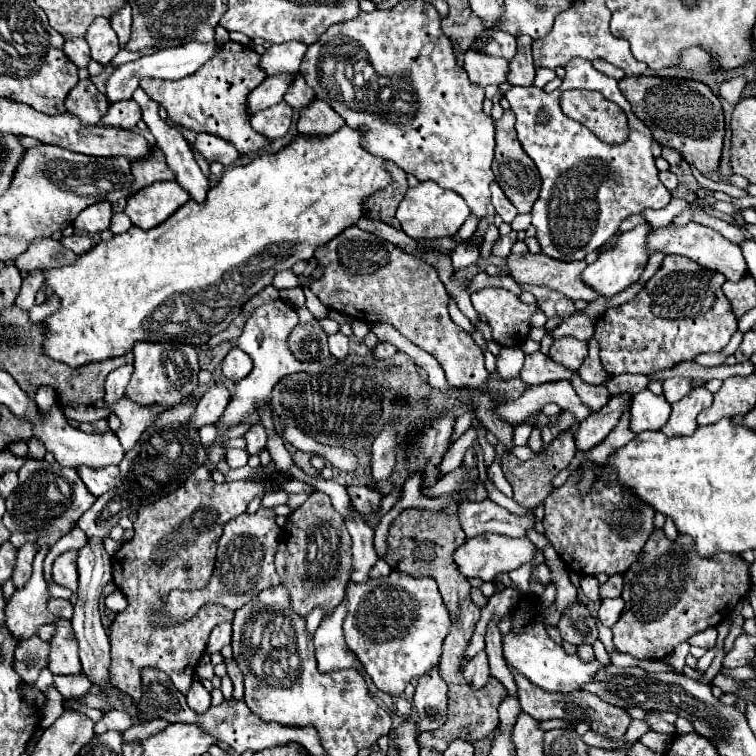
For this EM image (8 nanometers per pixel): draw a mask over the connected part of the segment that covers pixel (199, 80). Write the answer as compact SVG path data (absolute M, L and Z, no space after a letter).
M227 41L221 47L221 55L213 57L201 71L183 77L179 81L165 81L165 79L141 79L141 89L159 105L163 105L169 117L187 129L197 133L211 133L223 139L229 139L241 155L251 151L259 151L269 145L269 139L257 135L249 127L249 115L245 113L245 99L253 87L257 87L265 75L257 69L259 55L247 47L233 41Z

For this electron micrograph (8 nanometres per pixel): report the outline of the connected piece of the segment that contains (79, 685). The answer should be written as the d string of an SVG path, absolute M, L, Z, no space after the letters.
M69 675L69 677L55 677L53 685L57 687L57 691L69 699L69 697L83 697L93 685L89 683L89 679L85 675Z

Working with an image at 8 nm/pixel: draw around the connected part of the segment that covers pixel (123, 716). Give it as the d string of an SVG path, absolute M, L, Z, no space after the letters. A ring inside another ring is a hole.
M107 711L103 713L103 717L95 723L95 733L105 733L109 729L115 731L127 731L133 725L131 717L127 715L127 711Z

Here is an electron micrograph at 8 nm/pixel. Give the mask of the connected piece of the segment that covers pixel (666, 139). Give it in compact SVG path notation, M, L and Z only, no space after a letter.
M623 77L619 89L631 103L633 113L651 131L659 145L667 145L693 163L701 173L715 171L723 149L723 109L719 97L705 85L693 79L673 77Z

